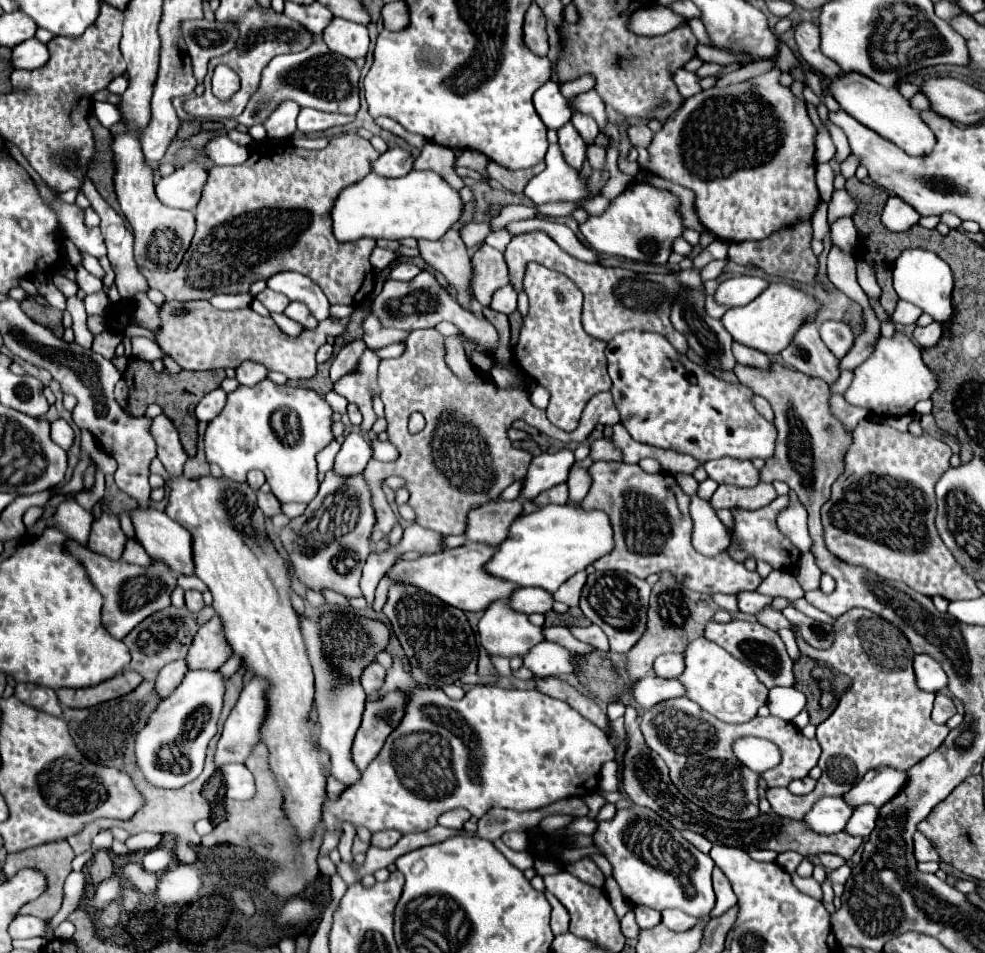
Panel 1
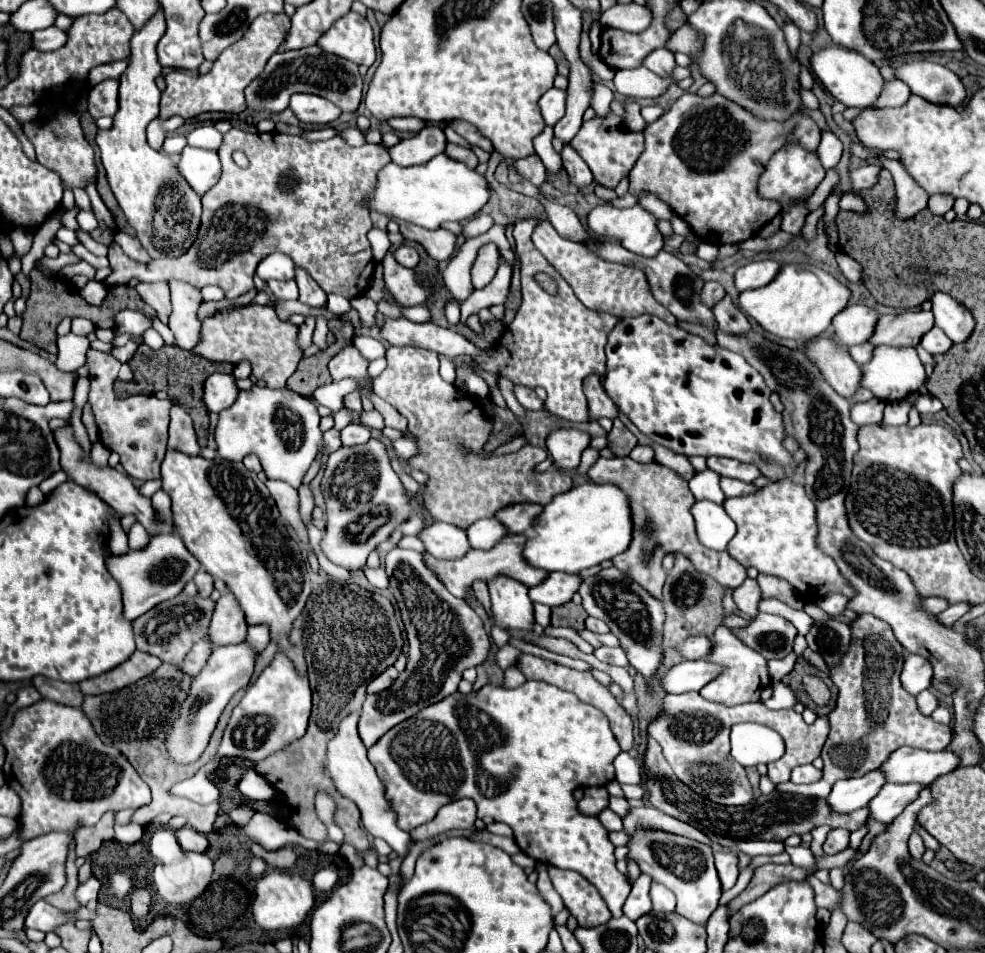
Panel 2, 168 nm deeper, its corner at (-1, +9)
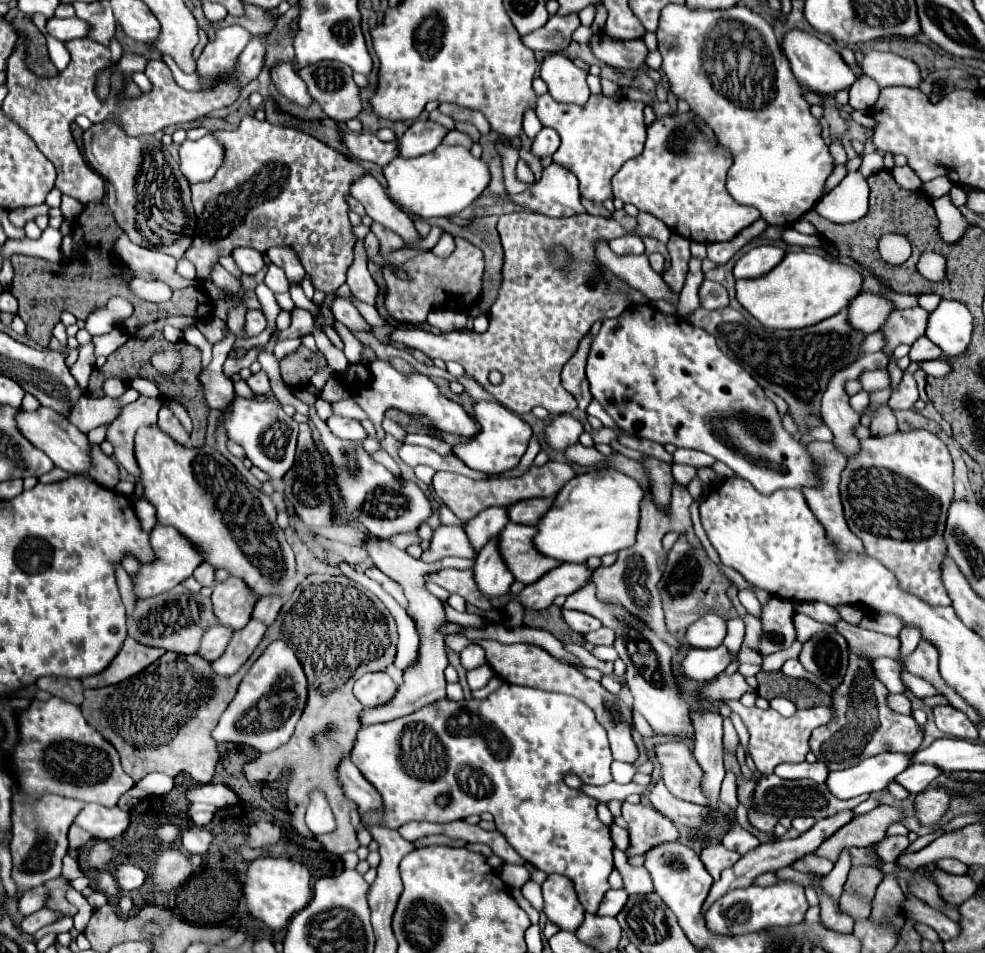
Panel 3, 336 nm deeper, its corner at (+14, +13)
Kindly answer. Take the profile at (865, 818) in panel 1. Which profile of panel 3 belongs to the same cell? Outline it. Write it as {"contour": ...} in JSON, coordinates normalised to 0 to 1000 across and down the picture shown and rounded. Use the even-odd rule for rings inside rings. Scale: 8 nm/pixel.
{"contour":[[[925,802],[923,808],[915,810],[909,821],[913,821],[915,825],[921,827],[921,831],[935,831],[945,818],[949,818],[951,814],[955,814],[957,808],[951,804],[943,804],[943,802]]]}

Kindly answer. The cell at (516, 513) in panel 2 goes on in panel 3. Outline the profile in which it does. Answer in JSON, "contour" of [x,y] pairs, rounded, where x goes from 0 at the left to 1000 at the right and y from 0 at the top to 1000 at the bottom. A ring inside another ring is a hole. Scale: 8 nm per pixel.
{"contour":[[[537,523],[537,525],[529,525],[521,531],[517,531],[517,546],[525,548],[525,550],[539,550],[543,552],[553,535],[557,535],[557,531],[561,531],[561,523]]]}

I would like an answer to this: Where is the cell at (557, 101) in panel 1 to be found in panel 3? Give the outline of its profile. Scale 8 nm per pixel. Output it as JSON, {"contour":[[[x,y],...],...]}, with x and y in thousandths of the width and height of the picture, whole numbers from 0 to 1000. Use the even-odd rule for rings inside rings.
{"contour":[[[551,99],[551,101],[545,103],[545,113],[543,115],[545,115],[545,122],[547,122],[549,130],[555,132],[555,134],[561,134],[570,145],[570,153],[561,162],[561,170],[574,174],[576,178],[580,178],[586,185],[592,208],[596,208],[600,212],[614,212],[614,210],[622,208],[622,204],[620,204],[622,183],[637,168],[651,162],[655,145],[657,145],[657,134],[655,134],[655,128],[653,128],[653,113],[655,113],[653,107],[645,107],[645,105],[637,105],[637,103],[622,105],[622,103],[616,103],[612,99],[600,99],[598,105],[592,111],[568,109],[557,99]]]}

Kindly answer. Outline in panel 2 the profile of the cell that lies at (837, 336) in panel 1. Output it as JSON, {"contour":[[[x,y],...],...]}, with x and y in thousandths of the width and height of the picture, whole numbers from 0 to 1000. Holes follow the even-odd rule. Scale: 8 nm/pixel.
{"contour":[[[861,319],[849,334],[845,334],[843,346],[847,348],[847,355],[863,365],[867,361],[877,361],[889,342],[891,327],[887,323],[881,323],[877,319]]]}

